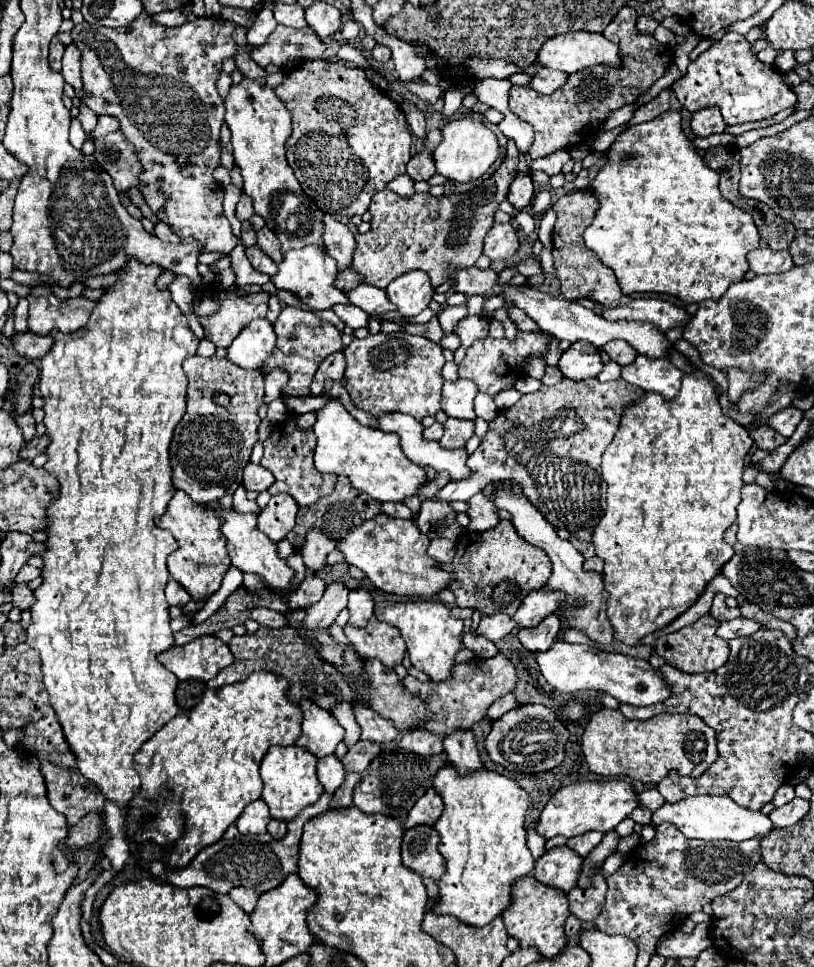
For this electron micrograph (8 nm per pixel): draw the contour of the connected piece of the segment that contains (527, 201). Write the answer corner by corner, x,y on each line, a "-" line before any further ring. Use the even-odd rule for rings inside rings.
517,173
517,179
513,179
513,183
511,183
507,199
517,211
523,211
527,205
531,205
531,201
533,201
533,181
531,181
529,173

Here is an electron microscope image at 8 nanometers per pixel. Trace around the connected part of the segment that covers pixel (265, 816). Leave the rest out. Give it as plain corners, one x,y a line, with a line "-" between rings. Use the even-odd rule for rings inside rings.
261,799
249,803
243,813
239,815
237,819
237,829
239,833
247,835
247,833
253,833
253,835
259,835
259,833
267,833
267,823
271,821
269,817
269,811
265,807
265,803

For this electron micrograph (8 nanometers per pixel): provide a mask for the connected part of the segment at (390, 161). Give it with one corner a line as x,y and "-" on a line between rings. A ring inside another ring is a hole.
325,59
303,61
285,73
283,83
275,87
275,93
293,115
293,131
285,143
287,161
305,195
311,197
323,213
341,217
363,215
369,209
371,197
377,191
383,191
393,177
405,173
411,159
411,129
405,123
405,113
385,91
377,89
367,79
363,69

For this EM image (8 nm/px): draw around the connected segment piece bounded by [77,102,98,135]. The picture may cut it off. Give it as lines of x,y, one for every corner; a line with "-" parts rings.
83,102
79,106
79,115
77,117
82,124
82,127
87,135
90,135
91,132
97,125
98,116
91,111

